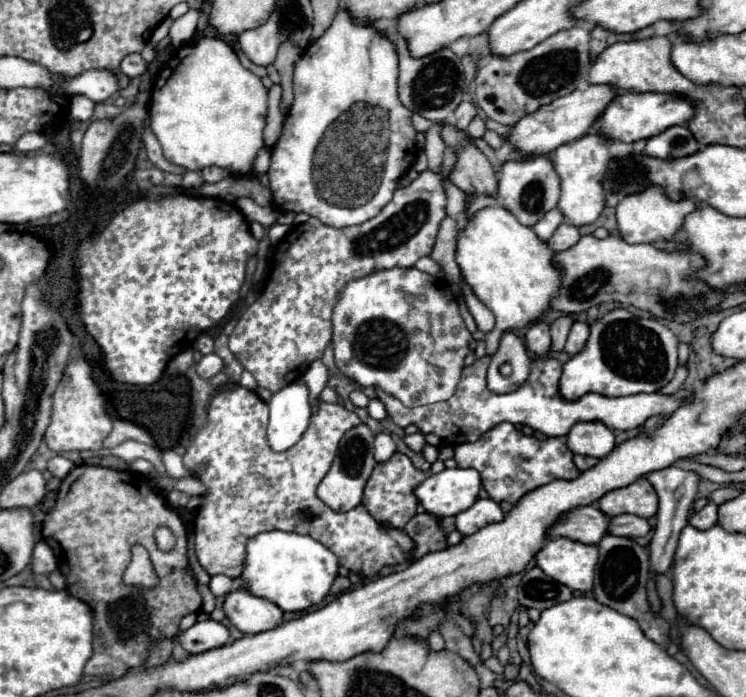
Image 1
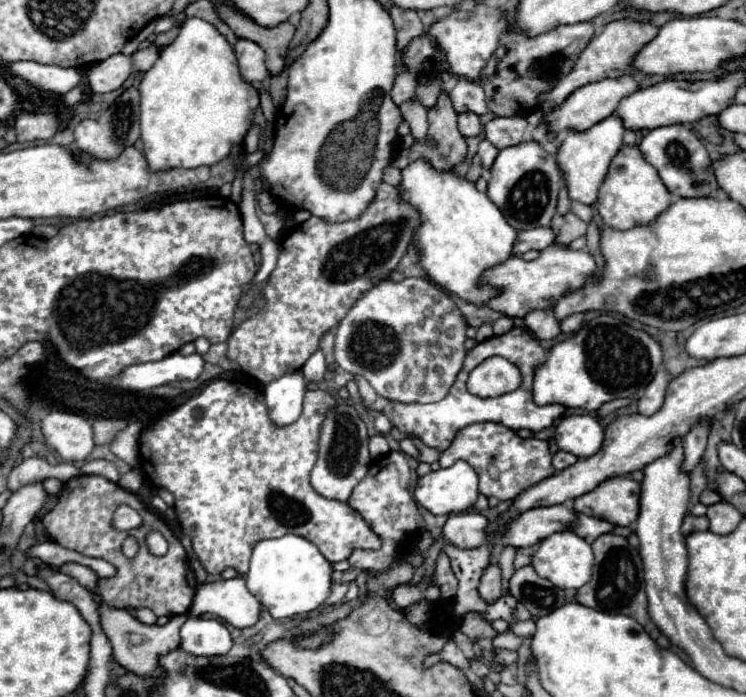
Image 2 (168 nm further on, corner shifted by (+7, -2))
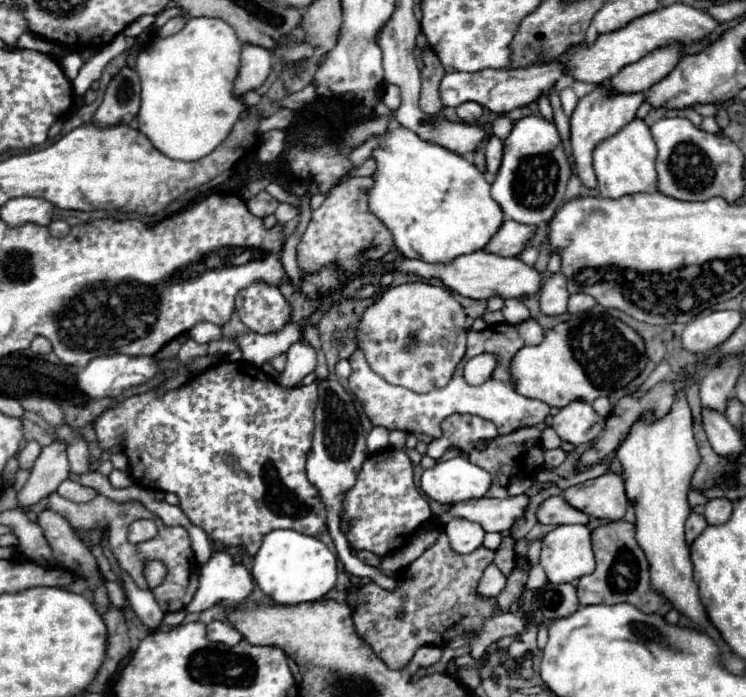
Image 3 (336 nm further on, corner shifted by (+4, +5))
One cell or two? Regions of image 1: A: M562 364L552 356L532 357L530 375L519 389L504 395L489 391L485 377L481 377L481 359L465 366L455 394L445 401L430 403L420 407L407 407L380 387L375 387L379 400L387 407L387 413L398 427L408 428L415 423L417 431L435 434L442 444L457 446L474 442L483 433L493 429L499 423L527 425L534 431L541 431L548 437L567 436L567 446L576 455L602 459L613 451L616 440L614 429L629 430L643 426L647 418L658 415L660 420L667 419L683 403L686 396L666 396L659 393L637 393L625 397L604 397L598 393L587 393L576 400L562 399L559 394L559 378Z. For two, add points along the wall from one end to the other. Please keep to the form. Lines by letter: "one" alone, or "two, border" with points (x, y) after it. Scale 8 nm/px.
A: two, border (612, 430), (600, 420), (581, 420), (575, 422), (568, 429), (566, 435)

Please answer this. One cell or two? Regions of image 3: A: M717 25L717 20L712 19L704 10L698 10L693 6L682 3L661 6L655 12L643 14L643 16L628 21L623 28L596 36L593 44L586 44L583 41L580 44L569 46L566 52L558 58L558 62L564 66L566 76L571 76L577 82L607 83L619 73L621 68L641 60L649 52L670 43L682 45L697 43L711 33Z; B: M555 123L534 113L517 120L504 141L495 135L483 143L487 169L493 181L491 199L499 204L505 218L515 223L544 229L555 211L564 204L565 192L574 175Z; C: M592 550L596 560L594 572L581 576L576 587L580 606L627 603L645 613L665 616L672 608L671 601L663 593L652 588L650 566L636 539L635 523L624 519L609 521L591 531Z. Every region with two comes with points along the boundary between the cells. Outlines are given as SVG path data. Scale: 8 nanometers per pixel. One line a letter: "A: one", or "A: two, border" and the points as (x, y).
A: one
B: two, border (504, 141), (500, 165), (493, 176)
C: one

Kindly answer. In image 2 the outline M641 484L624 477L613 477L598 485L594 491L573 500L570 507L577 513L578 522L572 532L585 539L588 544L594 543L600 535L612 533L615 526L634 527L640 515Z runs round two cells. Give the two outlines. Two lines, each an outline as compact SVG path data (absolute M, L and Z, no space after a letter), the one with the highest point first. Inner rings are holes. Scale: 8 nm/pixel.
M626 476L613 477L613 479L609 479L609 481L604 481L604 483L598 485L594 491L590 491L590 493L586 493L573 500L570 503L570 507L577 514L583 513L583 515L604 519L615 526L634 527L636 520L638 520L638 515L640 515L640 494L640 483Z
M583 513L577 514L578 522L572 532L579 535L581 539L585 539L588 544L594 543L600 535L612 533L615 525L600 518L590 517L589 515L583 515Z

